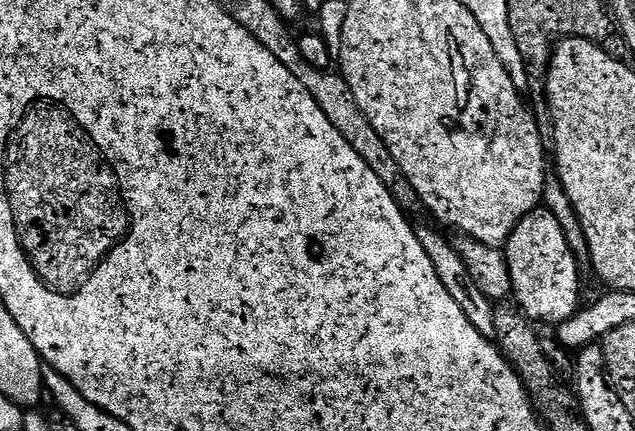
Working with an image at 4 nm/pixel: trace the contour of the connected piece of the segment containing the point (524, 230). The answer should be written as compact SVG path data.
M546 207L530 211L514 227L506 246L512 280L512 297L522 312L533 322L569 321L581 308L580 269L574 251L562 231L562 223Z

